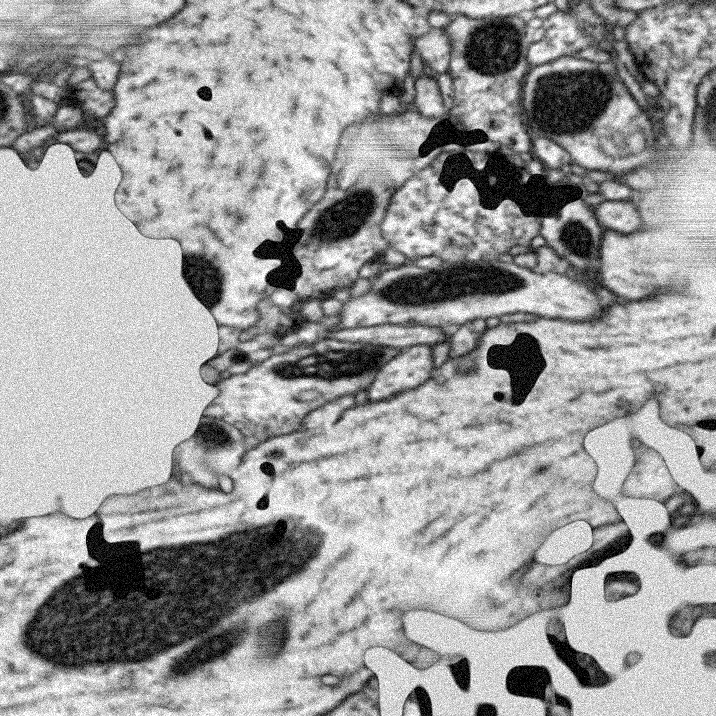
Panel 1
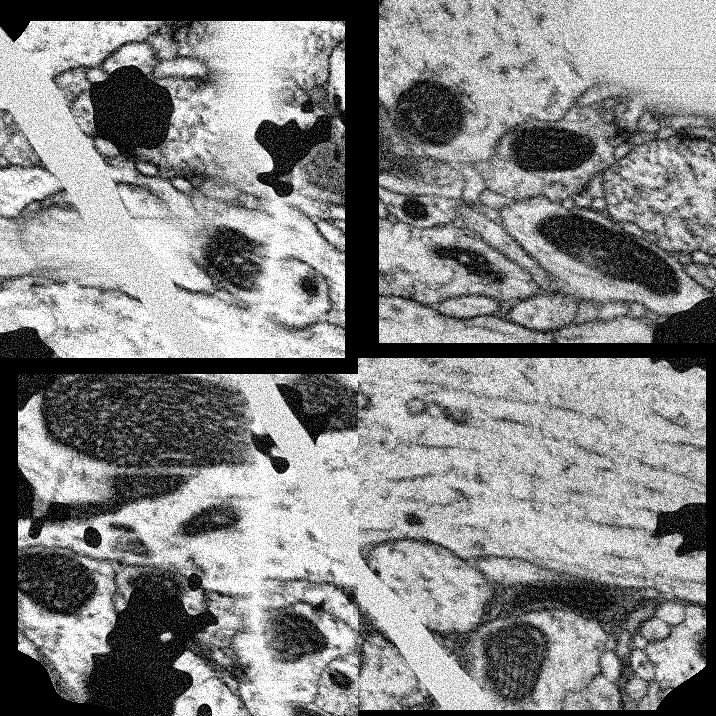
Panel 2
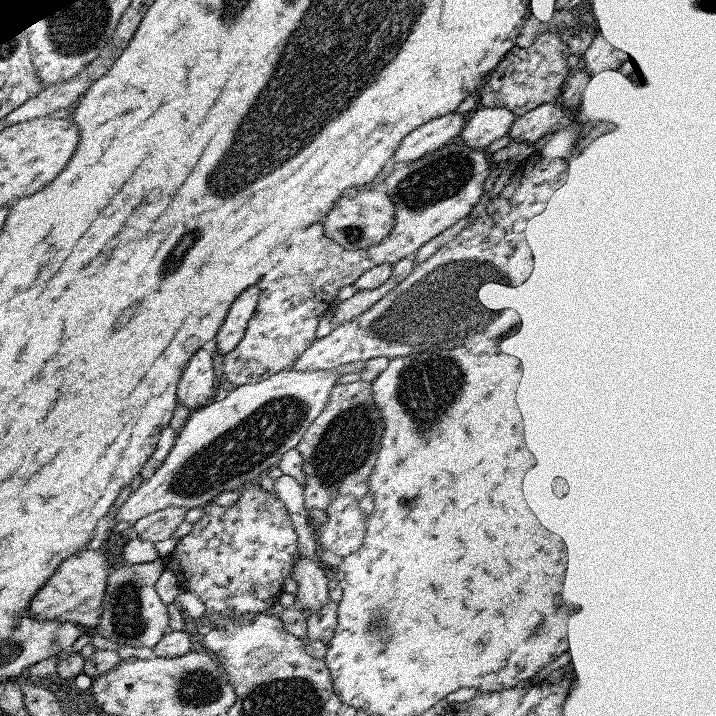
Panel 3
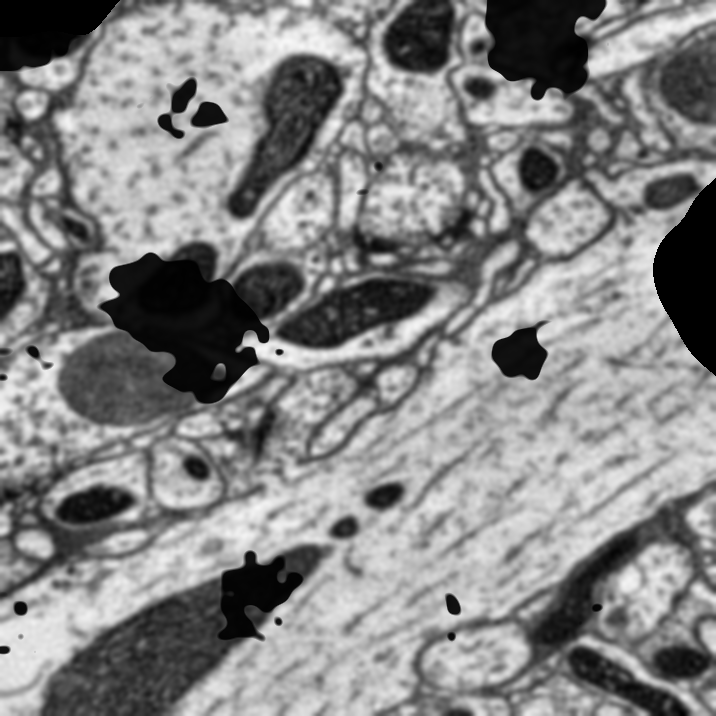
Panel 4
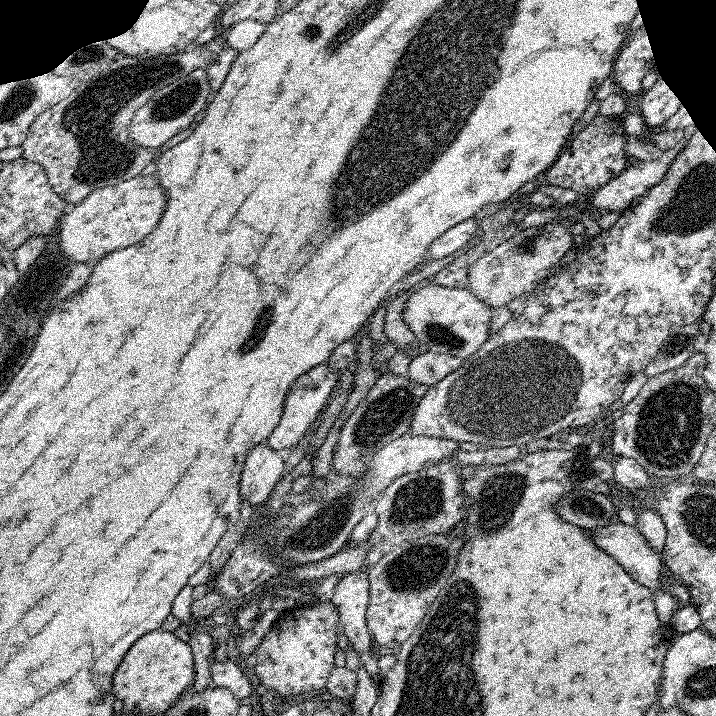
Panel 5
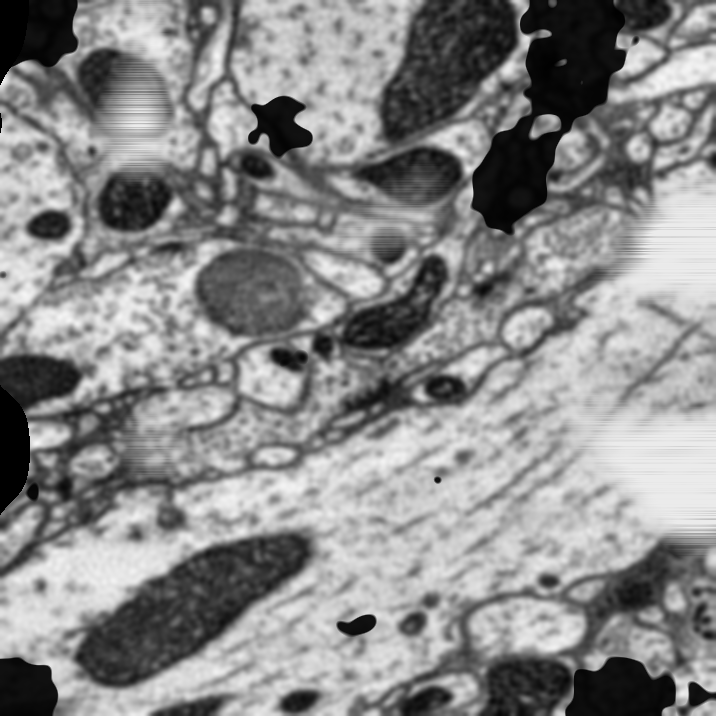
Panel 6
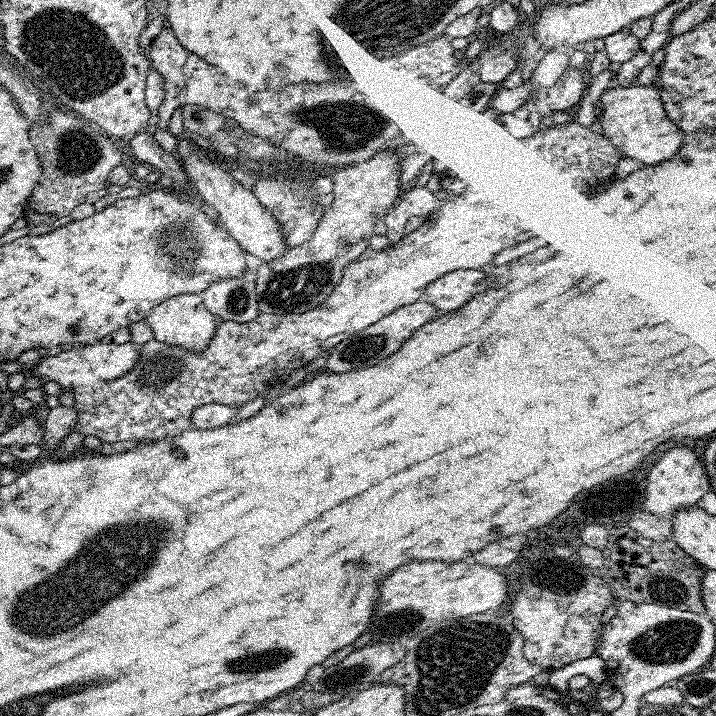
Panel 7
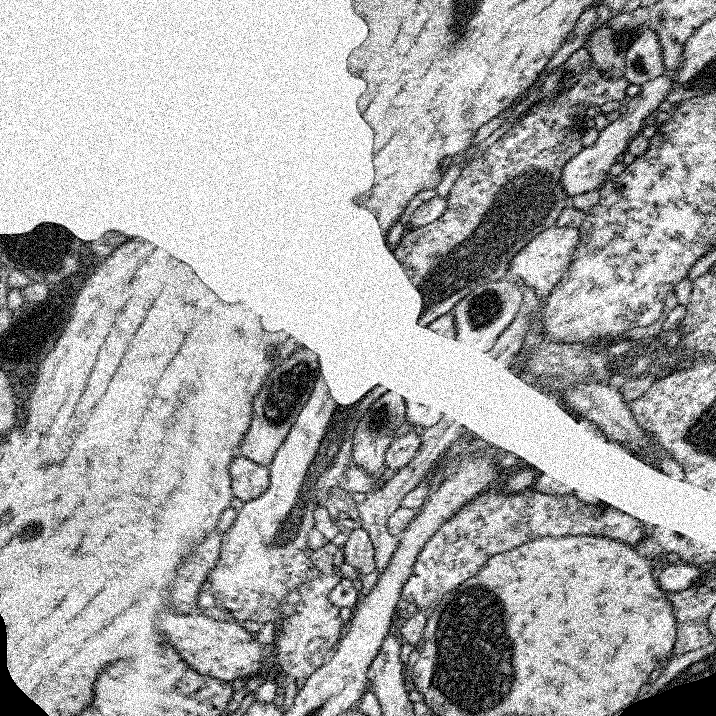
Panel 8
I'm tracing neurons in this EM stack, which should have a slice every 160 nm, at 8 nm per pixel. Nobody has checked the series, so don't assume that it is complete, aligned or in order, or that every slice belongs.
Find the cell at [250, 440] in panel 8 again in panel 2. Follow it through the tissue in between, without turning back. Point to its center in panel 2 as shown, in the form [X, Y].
[466, 306]

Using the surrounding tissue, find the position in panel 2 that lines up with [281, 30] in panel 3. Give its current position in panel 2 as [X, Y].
[176, 476]

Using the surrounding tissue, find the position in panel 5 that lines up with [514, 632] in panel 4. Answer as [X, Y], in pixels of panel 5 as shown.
[71, 264]

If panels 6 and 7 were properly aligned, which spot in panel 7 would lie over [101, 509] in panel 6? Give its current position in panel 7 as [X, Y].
[24, 464]

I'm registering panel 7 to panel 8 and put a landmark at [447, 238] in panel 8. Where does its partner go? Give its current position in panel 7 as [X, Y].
[228, 378]

